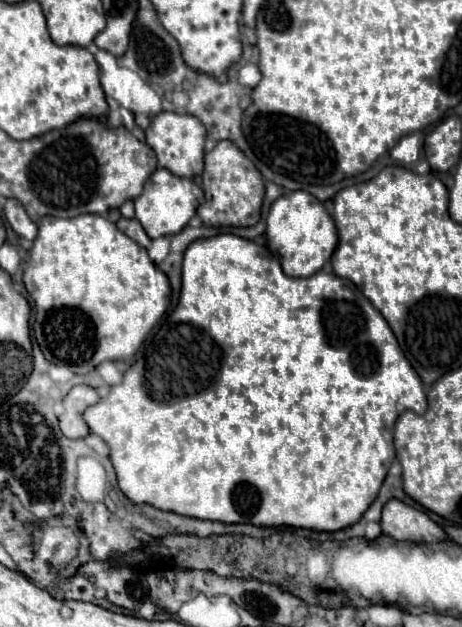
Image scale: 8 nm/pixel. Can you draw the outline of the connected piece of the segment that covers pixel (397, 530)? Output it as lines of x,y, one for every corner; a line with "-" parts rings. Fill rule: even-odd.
396,498
384,504
380,528
382,534
392,536
396,540
440,542
446,538
442,528
436,522
432,522
422,510
416,510

